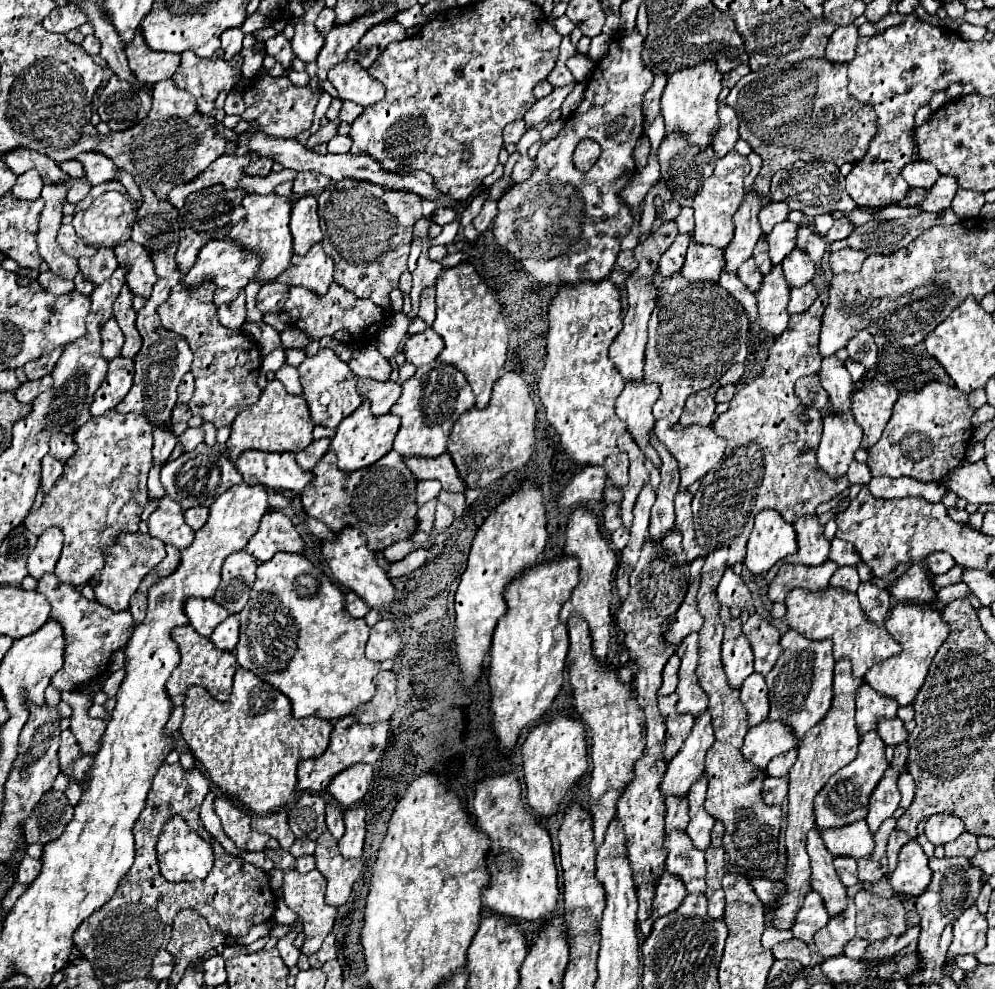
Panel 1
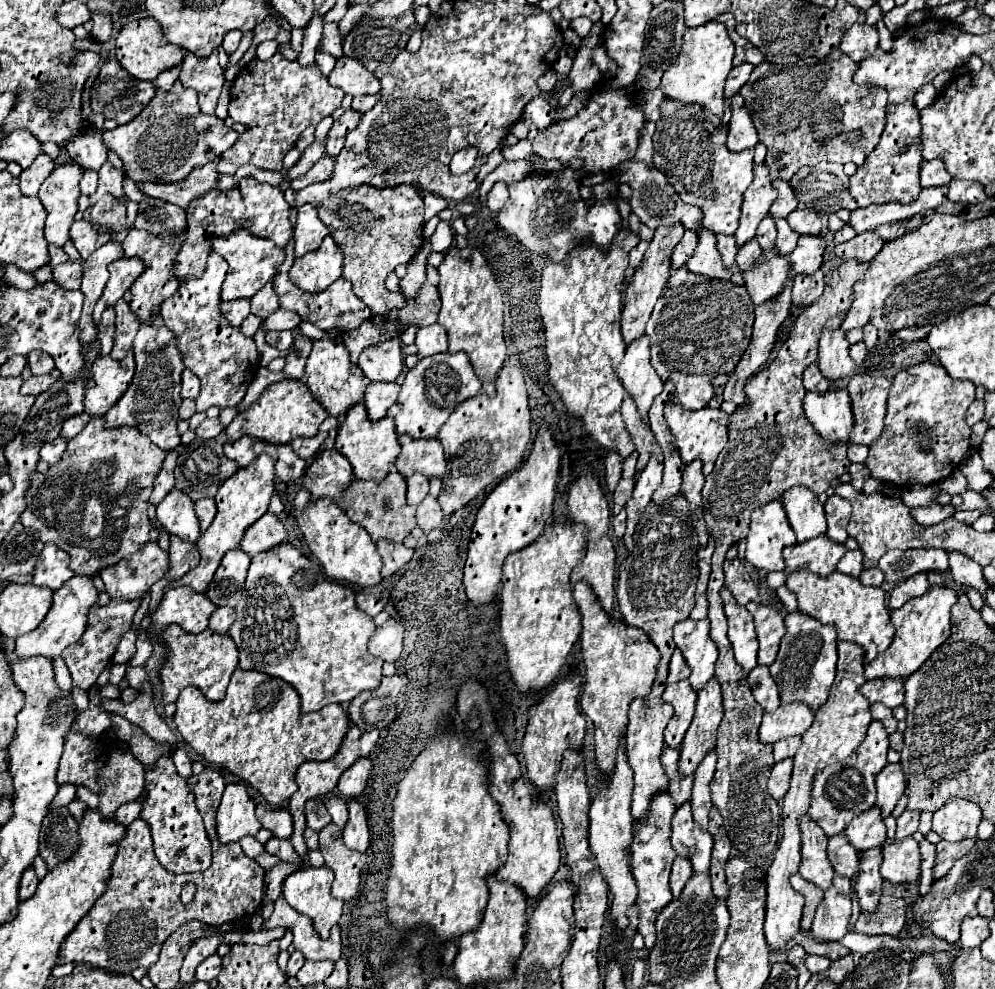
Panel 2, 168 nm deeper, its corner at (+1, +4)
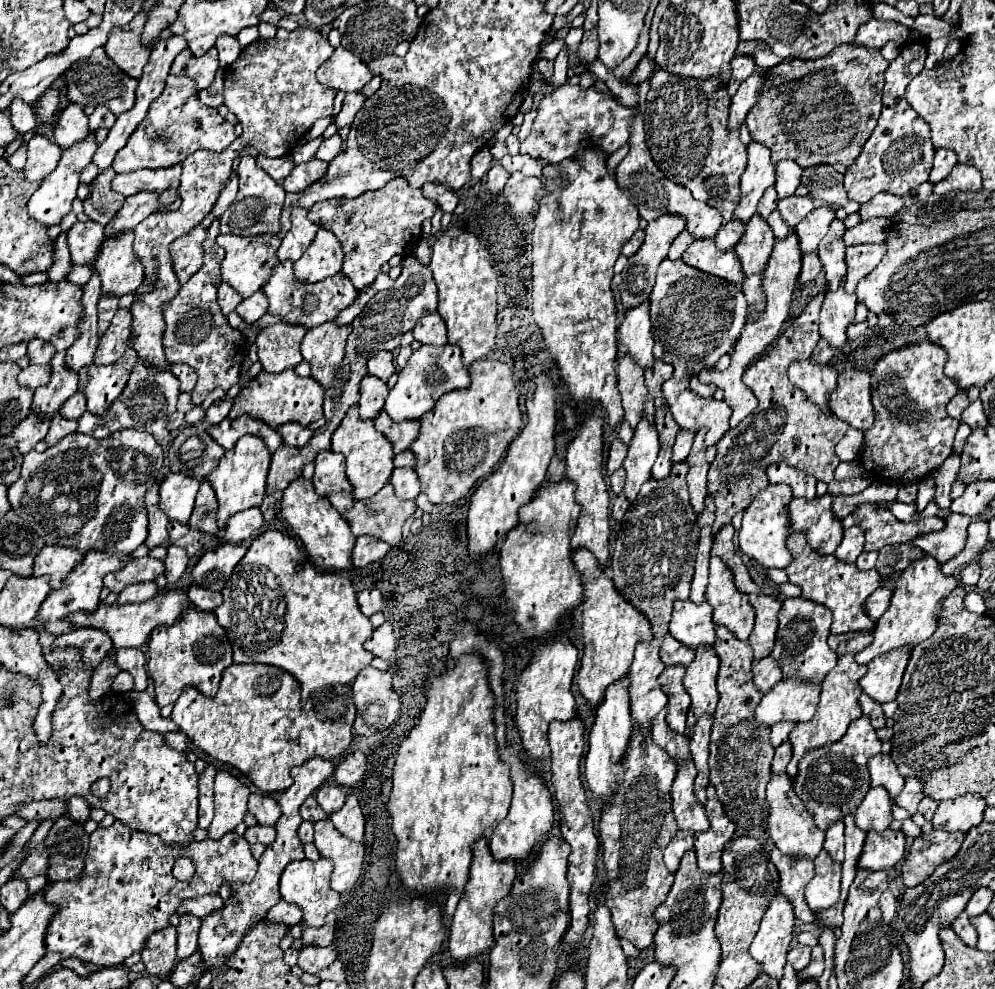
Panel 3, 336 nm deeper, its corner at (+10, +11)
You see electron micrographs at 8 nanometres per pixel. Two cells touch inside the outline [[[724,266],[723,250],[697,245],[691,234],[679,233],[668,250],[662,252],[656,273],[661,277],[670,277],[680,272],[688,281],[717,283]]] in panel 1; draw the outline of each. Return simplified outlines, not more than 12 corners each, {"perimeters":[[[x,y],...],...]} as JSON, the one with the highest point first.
{"perimeters":[[[679,233],[661,254],[656,272],[670,277],[682,270],[692,235]],[[691,240],[679,272],[688,281],[717,283],[723,250]]]}

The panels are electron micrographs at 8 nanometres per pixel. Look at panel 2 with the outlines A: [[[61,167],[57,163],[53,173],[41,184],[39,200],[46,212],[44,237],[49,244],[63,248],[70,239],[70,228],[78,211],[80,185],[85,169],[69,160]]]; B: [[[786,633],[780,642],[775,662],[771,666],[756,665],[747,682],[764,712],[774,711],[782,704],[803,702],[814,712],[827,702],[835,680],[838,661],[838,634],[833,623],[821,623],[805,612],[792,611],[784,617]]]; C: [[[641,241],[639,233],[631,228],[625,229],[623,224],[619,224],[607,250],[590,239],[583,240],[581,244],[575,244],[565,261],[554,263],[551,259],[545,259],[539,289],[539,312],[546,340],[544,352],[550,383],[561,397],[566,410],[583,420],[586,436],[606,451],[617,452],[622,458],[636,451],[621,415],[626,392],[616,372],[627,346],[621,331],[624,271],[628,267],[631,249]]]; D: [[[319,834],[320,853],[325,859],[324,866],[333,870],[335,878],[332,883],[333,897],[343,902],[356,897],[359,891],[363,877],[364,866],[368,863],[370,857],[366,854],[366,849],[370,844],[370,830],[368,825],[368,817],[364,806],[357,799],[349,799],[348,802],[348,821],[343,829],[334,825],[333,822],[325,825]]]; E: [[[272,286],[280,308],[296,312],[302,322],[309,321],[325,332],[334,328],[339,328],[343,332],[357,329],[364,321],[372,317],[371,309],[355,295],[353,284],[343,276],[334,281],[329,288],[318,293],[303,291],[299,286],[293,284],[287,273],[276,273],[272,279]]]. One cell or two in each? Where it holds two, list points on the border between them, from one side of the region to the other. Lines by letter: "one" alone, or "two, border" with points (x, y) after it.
A: one
B: two, border (769, 666), (769, 674), (778, 689), (782, 703)
C: one
D: two, border (342, 829), (342, 841), (354, 850), (365, 852)
E: one

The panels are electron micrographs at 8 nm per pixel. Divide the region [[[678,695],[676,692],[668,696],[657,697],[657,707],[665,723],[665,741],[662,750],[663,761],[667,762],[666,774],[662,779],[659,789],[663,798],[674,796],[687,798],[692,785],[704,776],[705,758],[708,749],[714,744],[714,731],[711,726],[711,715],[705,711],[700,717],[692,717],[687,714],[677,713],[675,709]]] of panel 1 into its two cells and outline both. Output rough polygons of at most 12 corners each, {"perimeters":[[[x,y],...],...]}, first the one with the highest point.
{"perimeters":[[[678,695],[657,697],[665,723],[663,761],[670,762],[694,726],[695,717],[677,713]],[[707,710],[667,762],[663,798],[687,798],[714,741]]]}

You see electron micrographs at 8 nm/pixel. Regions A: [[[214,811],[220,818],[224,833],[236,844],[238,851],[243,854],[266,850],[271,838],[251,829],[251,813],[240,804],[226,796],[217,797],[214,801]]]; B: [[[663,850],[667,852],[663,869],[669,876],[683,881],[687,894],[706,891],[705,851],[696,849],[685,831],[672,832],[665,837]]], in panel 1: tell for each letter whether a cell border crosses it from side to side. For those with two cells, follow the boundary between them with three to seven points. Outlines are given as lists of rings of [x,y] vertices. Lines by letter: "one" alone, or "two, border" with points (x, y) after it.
A: one
B: one

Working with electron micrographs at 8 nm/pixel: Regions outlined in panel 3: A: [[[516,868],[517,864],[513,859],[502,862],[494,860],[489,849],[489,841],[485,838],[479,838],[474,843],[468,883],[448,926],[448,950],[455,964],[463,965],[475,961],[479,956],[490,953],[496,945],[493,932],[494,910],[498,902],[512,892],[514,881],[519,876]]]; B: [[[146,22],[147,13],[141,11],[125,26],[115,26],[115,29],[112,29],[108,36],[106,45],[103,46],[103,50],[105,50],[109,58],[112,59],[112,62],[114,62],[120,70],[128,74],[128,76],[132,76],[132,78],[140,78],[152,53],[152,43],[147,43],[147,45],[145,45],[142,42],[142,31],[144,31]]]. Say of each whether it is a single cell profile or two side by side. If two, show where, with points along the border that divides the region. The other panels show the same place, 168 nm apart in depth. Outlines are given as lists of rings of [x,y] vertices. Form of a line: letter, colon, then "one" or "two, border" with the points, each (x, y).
A: one
B: one

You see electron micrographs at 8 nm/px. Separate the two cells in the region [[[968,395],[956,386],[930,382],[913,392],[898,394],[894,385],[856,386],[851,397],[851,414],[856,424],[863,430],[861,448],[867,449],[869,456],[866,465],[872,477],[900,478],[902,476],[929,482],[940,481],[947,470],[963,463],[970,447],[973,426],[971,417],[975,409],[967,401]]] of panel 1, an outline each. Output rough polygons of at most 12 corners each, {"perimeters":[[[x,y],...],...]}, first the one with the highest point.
{"perimeters":[[[956,386],[899,395],[867,449],[872,477],[940,481],[975,411]],[[894,385],[856,386],[851,414],[861,448],[878,442],[898,396]]]}

